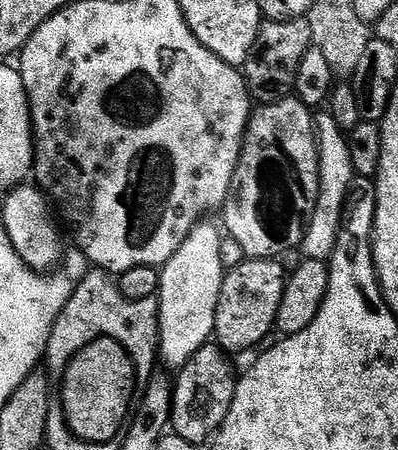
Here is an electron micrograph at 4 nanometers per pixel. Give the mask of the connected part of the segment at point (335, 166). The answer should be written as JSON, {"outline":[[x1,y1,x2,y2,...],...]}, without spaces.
{"outline":[[333,116,323,119,323,123,315,123,317,131,323,127,323,134,317,137,319,145,319,200,315,211,307,220,307,232,303,235,301,253,303,259,330,260,333,249,337,245,339,229,343,226,343,212,347,205,347,194,351,191,351,180,356,178,357,171,351,164,351,151,347,148,348,139,337,125]]}

